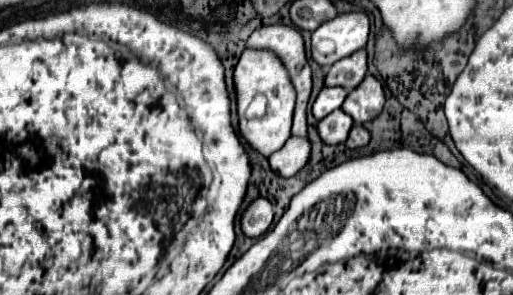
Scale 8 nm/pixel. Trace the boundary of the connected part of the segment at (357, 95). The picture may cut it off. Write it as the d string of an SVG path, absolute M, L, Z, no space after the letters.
M366 75L364 81L358 87L354 87L348 93L346 101L342 103L342 109L354 119L356 125L376 119L382 107L384 107L384 89L382 83L372 75Z

